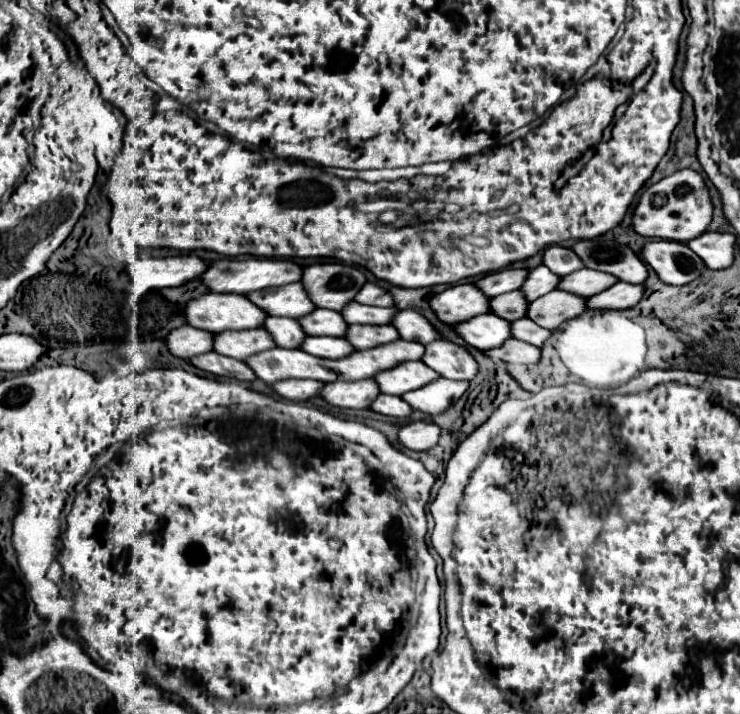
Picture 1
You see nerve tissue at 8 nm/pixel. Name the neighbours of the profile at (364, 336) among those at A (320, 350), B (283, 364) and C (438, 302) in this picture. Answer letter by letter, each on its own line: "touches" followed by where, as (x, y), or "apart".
A: touches (349, 342)
B: touches (376, 346)
C: apart

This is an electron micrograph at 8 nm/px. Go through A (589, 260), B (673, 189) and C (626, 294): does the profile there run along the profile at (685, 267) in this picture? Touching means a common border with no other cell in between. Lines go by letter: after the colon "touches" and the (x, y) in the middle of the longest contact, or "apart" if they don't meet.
A: touches (642, 260)
B: touches (670, 240)
C: apart

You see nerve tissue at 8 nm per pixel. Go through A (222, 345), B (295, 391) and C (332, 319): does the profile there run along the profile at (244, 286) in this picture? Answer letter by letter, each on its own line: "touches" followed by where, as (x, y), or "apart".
A: apart
B: apart
C: apart

